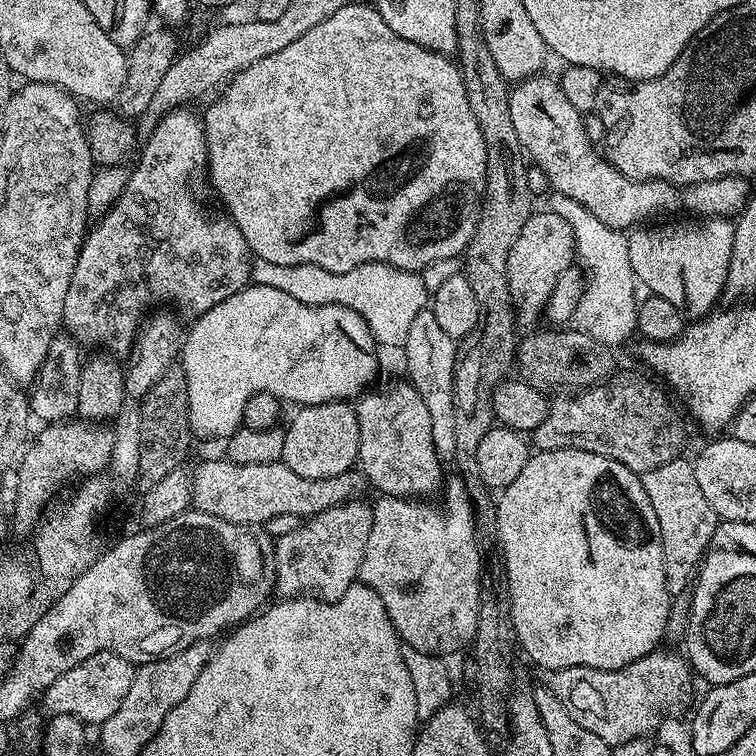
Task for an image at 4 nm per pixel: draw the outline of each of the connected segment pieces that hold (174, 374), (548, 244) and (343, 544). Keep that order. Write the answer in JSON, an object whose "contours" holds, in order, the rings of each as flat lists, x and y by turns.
{"contours":[[[173,366,162,374,153,388,144,395,141,408,141,460,138,480,141,485,157,484,175,468,181,467,188,456,188,447,194,443,188,426,188,391,183,367]],[[538,210,526,220,510,250,507,263,513,311,521,325,532,324,543,317,558,278,562,276,563,270,573,267,576,257,574,230,566,218,547,210]],[[353,498,346,504,305,519,290,534,275,537,274,588,277,593,281,592,281,597,309,595,331,602,342,598,348,587,357,583,372,525,371,507,360,502]]]}

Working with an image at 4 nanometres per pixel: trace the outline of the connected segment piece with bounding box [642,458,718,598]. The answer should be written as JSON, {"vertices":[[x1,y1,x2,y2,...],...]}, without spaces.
{"vertices":[[677,458,662,466,654,466,654,470,642,476,646,498,650,498,650,506,654,506,654,514,658,514,658,530,662,530,666,590,672,598,685,595,691,589,718,523,715,510,698,487,695,463,684,459]]}

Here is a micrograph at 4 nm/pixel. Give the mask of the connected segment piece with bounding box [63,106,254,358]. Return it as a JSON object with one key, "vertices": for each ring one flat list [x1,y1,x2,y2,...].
{"vertices":[[178,107,161,117,139,149,140,161,136,169,131,169,124,193,85,235,66,293,63,319,67,335,80,346,89,344,92,350,127,357,151,304,171,306,177,313,185,312,188,318,195,318,218,306,222,298,238,294,251,281,254,257,246,238,242,238,242,230,238,230,231,216,208,212,196,197,196,180,192,176,205,175,208,139,201,113,194,108]]}

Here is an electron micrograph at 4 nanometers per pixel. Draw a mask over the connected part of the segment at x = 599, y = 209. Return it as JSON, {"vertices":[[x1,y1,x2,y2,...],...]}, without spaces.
{"vertices":[[537,74,529,80,522,80,511,85,508,97,510,98,510,118,514,121,514,130,518,134,518,142,524,148,525,157,540,167,542,175,548,179,551,190,557,196,574,198,594,218,617,230,632,230,645,222,651,221,651,216,660,216,663,212,688,212,693,217,727,217,736,218,744,210,744,205,750,199,748,193,749,181,735,176,726,176,723,180,707,180,697,184,685,184,677,187,667,184,664,180,631,180,617,170,603,155,600,156,592,149,592,140,584,129,585,117,570,103,570,98,562,94,559,83,552,80,548,74]]}

